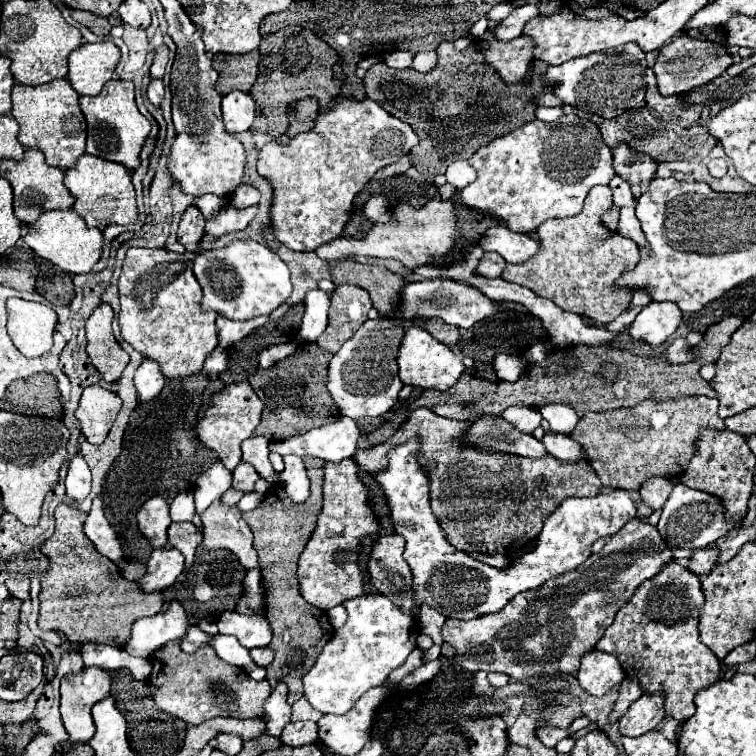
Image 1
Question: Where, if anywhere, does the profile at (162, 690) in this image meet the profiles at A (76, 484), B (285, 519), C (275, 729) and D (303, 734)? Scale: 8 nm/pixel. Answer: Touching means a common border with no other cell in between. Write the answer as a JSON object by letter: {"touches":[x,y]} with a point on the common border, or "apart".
{"A":"apart","B":{"touches":[269,684]},"C":{"touches":[264,704]},"D":"apart"}

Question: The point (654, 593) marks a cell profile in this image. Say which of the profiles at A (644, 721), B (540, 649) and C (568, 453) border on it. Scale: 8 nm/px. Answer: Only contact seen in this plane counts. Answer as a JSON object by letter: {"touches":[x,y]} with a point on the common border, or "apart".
{"A":{"touches":[662,696]},"B":{"touches":[629,599]},"C":"apart"}

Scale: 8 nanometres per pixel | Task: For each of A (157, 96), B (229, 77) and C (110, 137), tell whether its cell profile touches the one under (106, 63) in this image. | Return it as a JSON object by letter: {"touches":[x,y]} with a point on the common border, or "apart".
{"A":"apart","B":"apart","C":{"touches":[98,93]}}

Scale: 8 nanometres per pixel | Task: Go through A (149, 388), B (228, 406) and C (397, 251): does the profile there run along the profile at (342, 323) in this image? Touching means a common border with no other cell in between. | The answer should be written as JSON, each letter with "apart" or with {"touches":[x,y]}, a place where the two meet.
{"A":"apart","B":"apart","C":"apart"}

